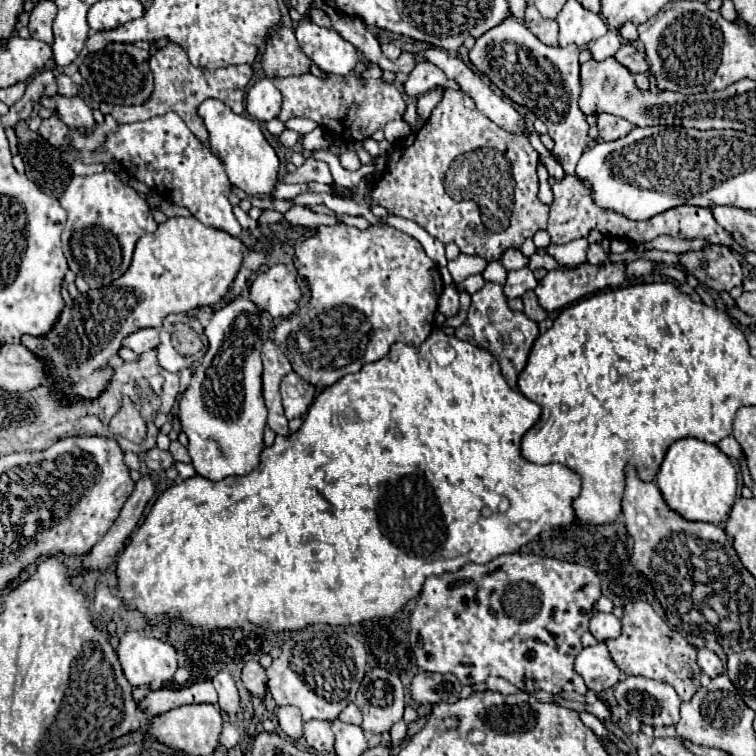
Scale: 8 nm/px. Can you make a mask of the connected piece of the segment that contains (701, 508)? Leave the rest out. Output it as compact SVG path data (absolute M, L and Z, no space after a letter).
M682 438L670 446L660 466L656 484L668 508L682 518L694 522L724 524L736 498L736 480L736 468L718 446L702 442L698 438Z

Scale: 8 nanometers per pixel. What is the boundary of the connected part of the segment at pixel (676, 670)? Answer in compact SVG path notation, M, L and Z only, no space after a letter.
M628 602L622 616L622 634L606 642L614 664L628 676L644 676L664 682L676 690L682 700L690 700L700 688L700 666L696 664L696 648L666 620L662 620L648 602Z

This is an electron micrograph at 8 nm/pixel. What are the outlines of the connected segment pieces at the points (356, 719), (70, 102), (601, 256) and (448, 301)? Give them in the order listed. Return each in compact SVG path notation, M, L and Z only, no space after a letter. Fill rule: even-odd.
M348 704L344 708L344 712L340 712L338 718L344 720L344 722L350 722L350 724L362 724L362 714L360 714L360 710L358 710L356 704Z
M42 96L40 104L48 110L54 110L58 114L58 118L66 124L66 126L86 126L92 128L94 118L92 118L92 110L86 106L86 102L78 96Z
M601 243L590 244L587 250L587 262L590 264L604 264L608 258L608 252L602 248Z
M446 286L446 290L444 290L442 296L440 296L438 310L440 310L446 318L458 314L458 310L460 310L460 300L458 300L458 290L456 290L454 286Z

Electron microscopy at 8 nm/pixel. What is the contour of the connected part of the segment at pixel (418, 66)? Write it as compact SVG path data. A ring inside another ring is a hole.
M418 58L412 72L408 74L408 80L404 82L404 94L408 100L416 100L418 96L422 96L428 90L434 90L438 86L460 88L458 84L452 84L452 80L448 80L444 76L444 72L440 72L440 68L436 68L432 62Z

